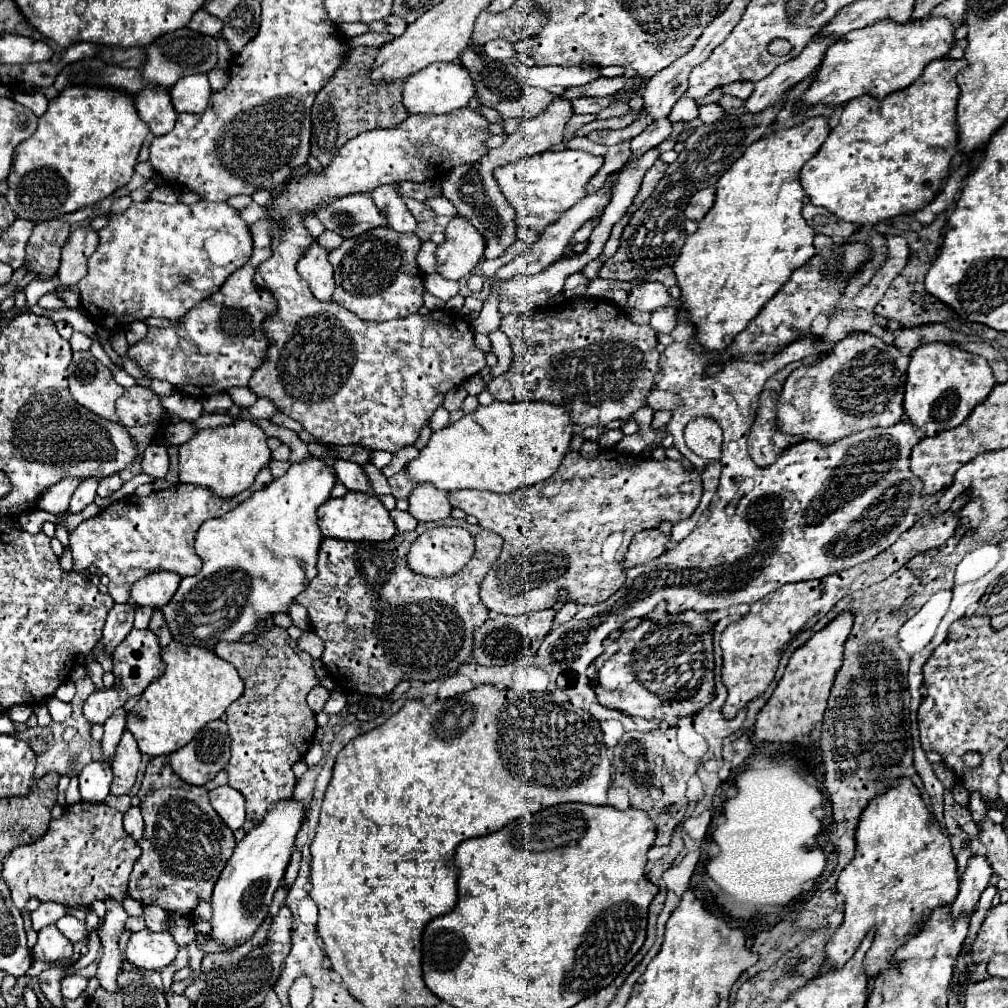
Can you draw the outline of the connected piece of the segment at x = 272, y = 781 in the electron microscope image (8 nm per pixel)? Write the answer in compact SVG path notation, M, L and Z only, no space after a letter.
M273 625L255 641L221 641L213 649L221 659L233 663L245 683L245 693L227 709L231 731L231 759L225 767L229 785L245 797L247 819L259 825L273 803L293 797L293 763L299 761L313 743L315 713L305 703L311 687L317 685L313 659L297 647L287 629Z

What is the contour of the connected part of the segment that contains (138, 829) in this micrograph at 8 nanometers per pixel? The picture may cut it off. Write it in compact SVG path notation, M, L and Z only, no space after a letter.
M131 807L125 817L123 817L123 823L125 823L125 831L135 839L139 841L143 837L143 817L141 817L141 809L139 807Z

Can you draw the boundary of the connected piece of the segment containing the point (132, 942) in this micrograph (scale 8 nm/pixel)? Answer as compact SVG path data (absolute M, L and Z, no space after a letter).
M149 929L131 933L127 943L127 959L143 969L161 969L177 957L177 943L171 933L153 933Z

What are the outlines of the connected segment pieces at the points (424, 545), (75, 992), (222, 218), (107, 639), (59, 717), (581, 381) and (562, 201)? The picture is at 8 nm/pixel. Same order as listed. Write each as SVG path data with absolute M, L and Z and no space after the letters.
M433 527L419 535L409 549L409 565L418 574L446 577L471 559L475 541L463 527Z
M71 975L71 977L65 977L61 981L61 993L63 993L63 999L77 999L83 989L87 987L87 979L83 977L77 977L77 975Z
M141 201L131 203L121 215L107 213L107 227L99 233L99 247L89 257L89 273L77 283L81 293L81 305L91 315L95 323L103 327L119 327L145 317L167 317L179 319L197 301L213 295L225 279L249 261L253 255L253 237L247 223L241 219L239 211L227 203L197 201L193 205L185 203L157 203Z
M115 603L111 607L103 629L103 643L111 653L115 645L121 643L125 635L133 629L133 613L135 613L135 607L131 603Z
M51 697L47 701L47 709L55 721L65 721L71 715L71 703L63 703L57 697Z
M575 297L557 307L545 307L535 315L509 315L501 319L501 329L511 341L513 363L507 373L489 381L487 391L497 401L549 401L569 411L575 425L607 425L631 415L647 405L647 395L659 371L659 341L649 325L633 325L619 307L605 299Z
M545 151L531 157L523 157L517 163L497 169L495 179L501 185L507 201L515 209L517 225L529 227L541 235L551 223L555 223L567 209L587 195L587 185L593 175L603 167L603 157L583 153L583 151Z

